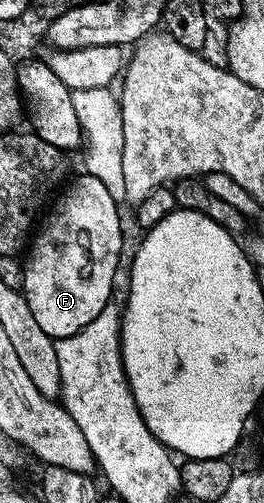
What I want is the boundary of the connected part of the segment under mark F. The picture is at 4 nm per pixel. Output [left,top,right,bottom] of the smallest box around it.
[22,174,124,341]

